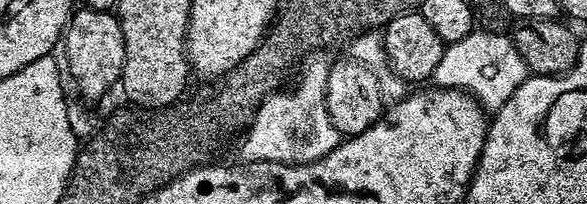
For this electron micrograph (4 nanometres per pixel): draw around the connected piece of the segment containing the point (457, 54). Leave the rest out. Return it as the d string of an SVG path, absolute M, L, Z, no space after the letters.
M476 28L464 36L464 40L447 45L444 56L440 56L440 64L436 64L432 82L438 88L471 94L483 110L496 112L514 95L527 76L524 60L520 52L516 52L516 44L509 33L497 34L494 30Z

